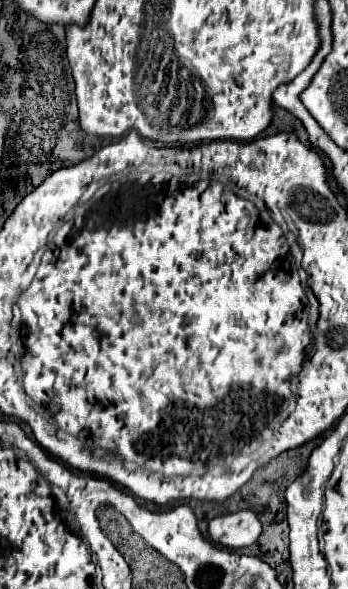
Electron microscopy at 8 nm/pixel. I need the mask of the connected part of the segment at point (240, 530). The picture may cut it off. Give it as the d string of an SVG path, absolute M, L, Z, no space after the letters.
M236 511L236 513L226 513L220 517L214 517L208 523L208 535L214 543L220 543L228 549L238 549L238 547L248 547L252 545L262 527L252 511Z

